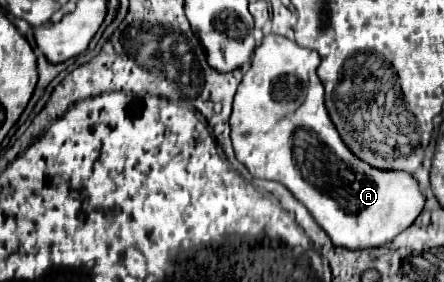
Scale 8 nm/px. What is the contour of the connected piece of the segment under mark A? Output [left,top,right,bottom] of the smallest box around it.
[230,34,426,250]

